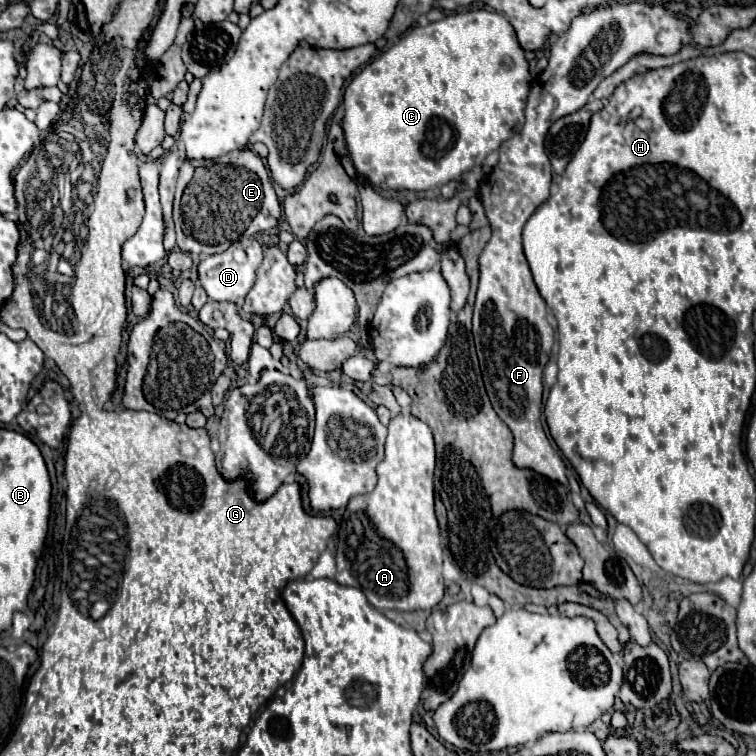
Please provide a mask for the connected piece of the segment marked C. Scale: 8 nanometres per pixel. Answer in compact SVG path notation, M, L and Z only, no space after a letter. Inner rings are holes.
M469 10L469 12L457 12L449 14L437 22L431 22L429 26L421 28L415 26L407 36L403 36L395 46L391 46L387 52L383 52L379 58L375 58L371 64L367 64L353 80L349 82L345 94L343 94L343 106L345 106L345 118L343 118L343 130L345 130L345 142L349 156L357 168L357 174L363 176L371 186L379 188L401 188L401 190L429 190L433 186L443 186L451 180L461 178L467 170L473 166L483 164L483 160L497 150L513 132L519 132L523 126L523 110L527 104L529 88L531 88L531 74L529 74L529 62L523 54L523 48L517 42L515 30L509 24L509 20L491 10ZM505 58L513 60L513 66L507 68L503 64Z

